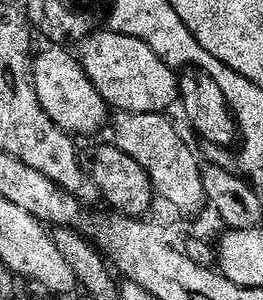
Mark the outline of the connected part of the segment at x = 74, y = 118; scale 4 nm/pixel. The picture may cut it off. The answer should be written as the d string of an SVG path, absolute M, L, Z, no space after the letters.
M55 45L35 56L32 65L32 80L39 103L45 109L47 116L54 125L63 127L69 135L92 135L104 127L110 108L108 103L98 93L94 81L84 72L84 65L79 58L67 48Z

